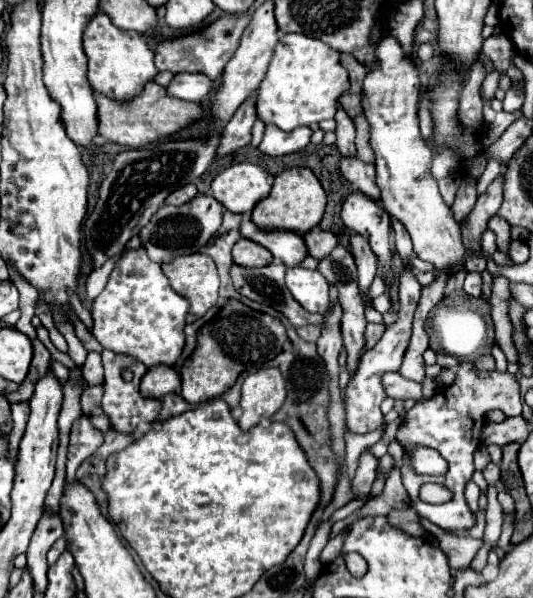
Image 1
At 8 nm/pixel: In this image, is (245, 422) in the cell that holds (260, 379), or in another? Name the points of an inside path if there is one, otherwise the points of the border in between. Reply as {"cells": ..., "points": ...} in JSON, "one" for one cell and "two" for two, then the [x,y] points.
{"cells":"one","points":[[253,400]]}

